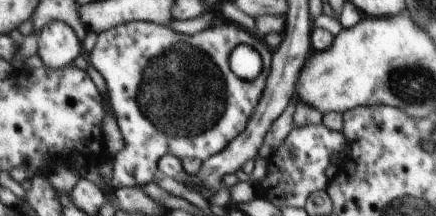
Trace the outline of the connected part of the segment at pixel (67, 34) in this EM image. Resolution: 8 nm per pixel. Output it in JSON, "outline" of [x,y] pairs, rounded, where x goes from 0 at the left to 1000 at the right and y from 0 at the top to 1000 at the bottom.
{"outline":[[[117,97],[94,134],[85,218],[85,255],[115,319],[163,306],[186,250],[186,190],[177,181],[172,144],[144,97]]]}

